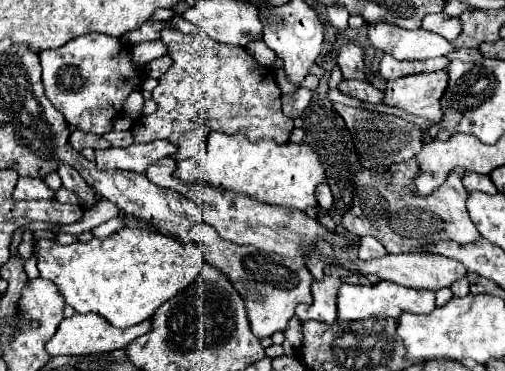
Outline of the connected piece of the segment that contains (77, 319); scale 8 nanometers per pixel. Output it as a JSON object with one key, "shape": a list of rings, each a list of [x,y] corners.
{"shape":[[[75,313],[69,319],[63,319],[57,333],[53,335],[53,339],[45,345],[49,349],[51,355],[89,355],[89,353],[103,353],[103,351],[115,351],[121,347],[127,347],[133,339],[145,335],[151,331],[151,319],[127,327],[127,329],[117,329],[113,327],[109,321],[105,321],[103,317],[99,317],[97,313],[87,313],[87,315],[79,315]]]}

